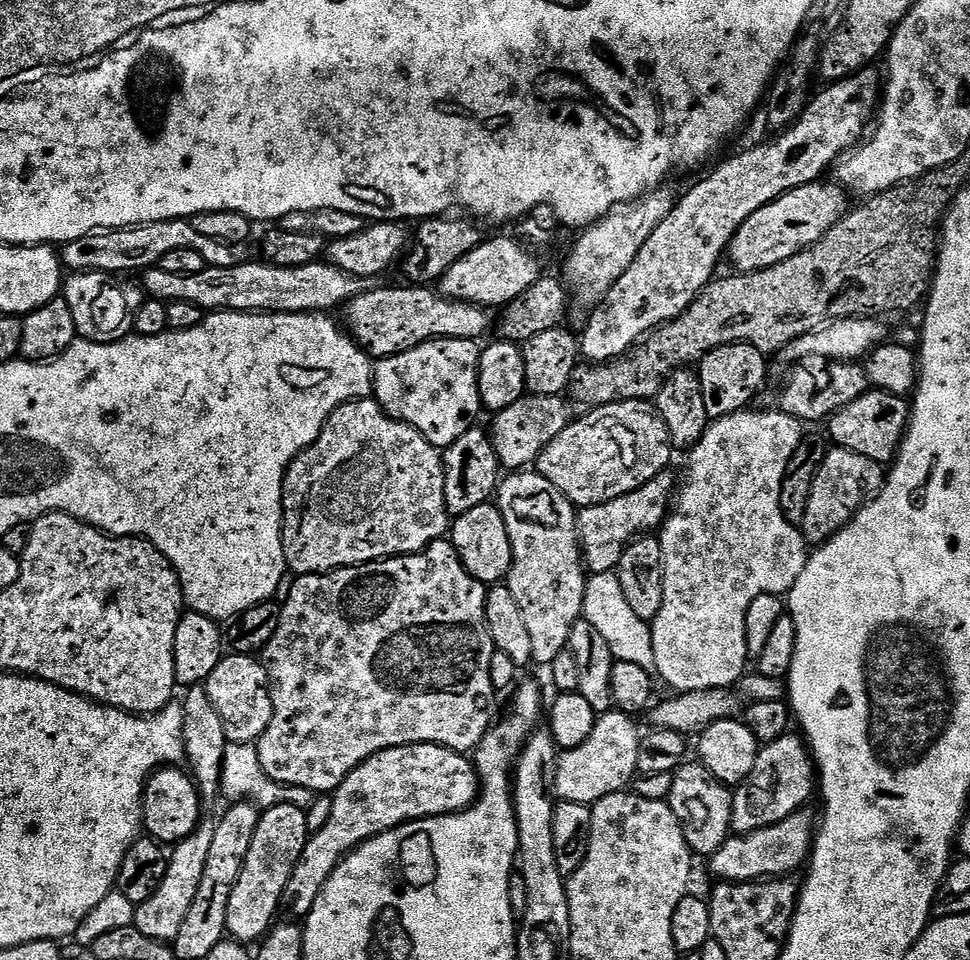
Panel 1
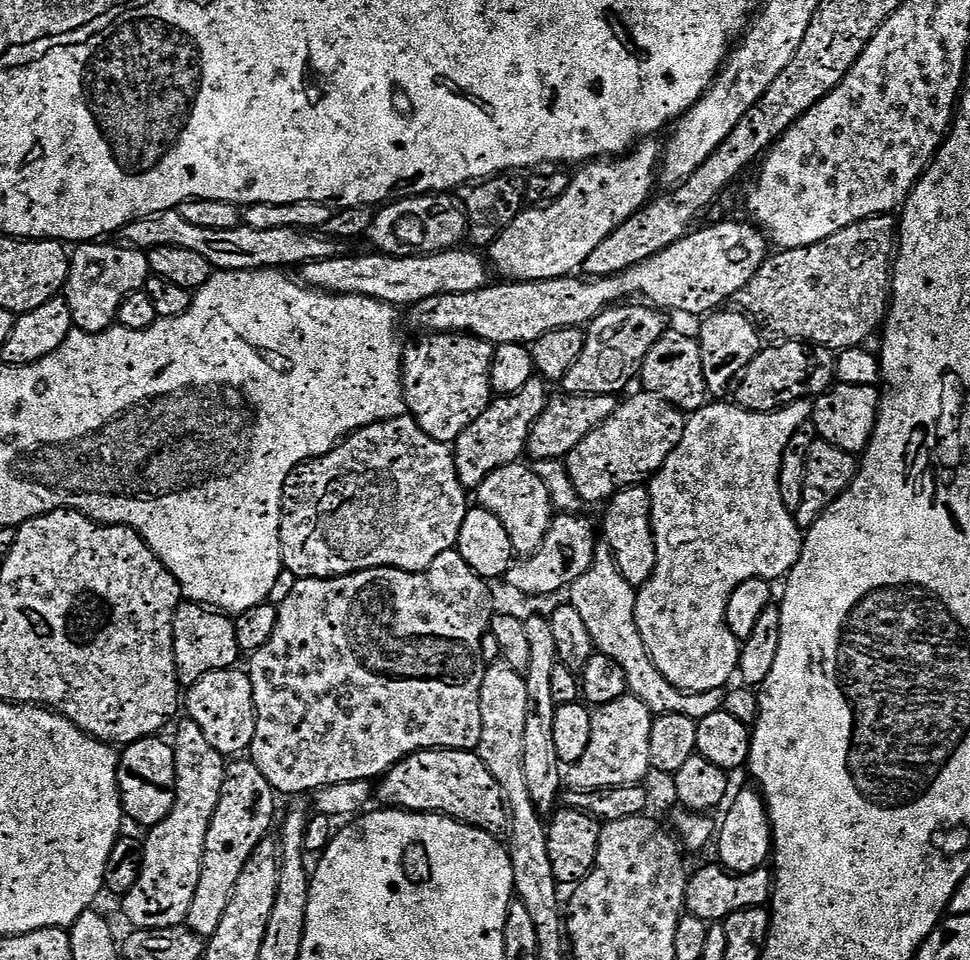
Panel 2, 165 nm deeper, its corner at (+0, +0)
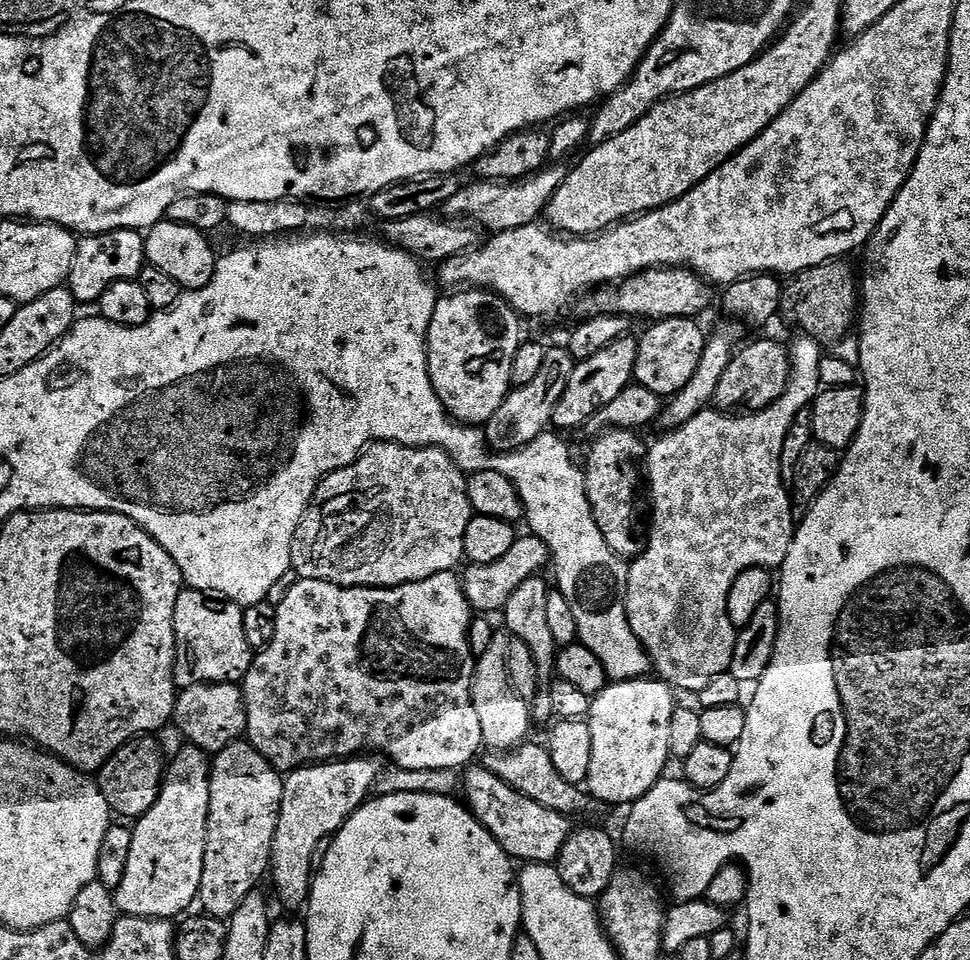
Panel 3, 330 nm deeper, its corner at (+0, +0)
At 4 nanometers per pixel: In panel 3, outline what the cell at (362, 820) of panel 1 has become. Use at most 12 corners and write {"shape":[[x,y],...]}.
{"shape":[[483,766],[463,773],[476,821],[516,862],[552,864],[574,830]]}

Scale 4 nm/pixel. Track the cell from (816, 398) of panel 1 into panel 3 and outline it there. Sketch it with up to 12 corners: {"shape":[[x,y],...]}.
{"shape":[[776,340],[739,349],[712,404],[725,414],[769,408],[788,387]]}

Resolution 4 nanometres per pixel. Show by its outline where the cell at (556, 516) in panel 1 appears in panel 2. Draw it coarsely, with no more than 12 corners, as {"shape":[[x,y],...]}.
{"shape":[[507,464],[479,486],[479,507],[517,553],[538,551],[554,503],[535,467]]}

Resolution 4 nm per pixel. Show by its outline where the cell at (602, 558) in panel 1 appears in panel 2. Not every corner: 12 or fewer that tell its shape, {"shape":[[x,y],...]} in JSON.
{"shape":[[560,514],[506,583],[552,596],[592,571],[598,532]]}

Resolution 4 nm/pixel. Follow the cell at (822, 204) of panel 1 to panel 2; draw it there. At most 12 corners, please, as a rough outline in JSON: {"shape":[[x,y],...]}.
{"shape":[[751,222],[697,227],[606,278],[489,283],[407,309],[493,346],[643,302],[703,318],[758,274]]}

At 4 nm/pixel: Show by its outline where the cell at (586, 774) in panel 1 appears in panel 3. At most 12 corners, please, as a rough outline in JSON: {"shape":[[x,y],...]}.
{"shape":[[673,689],[592,697],[586,791],[631,806],[665,775]]}

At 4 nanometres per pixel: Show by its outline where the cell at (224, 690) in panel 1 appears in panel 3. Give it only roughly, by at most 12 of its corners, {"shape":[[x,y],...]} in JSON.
{"shape":[[195,684],[176,698],[187,743],[215,754],[248,730],[240,684]]}

